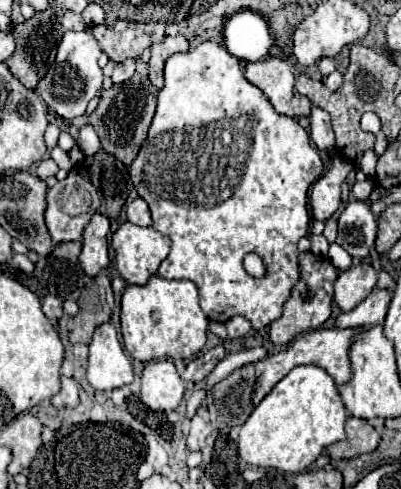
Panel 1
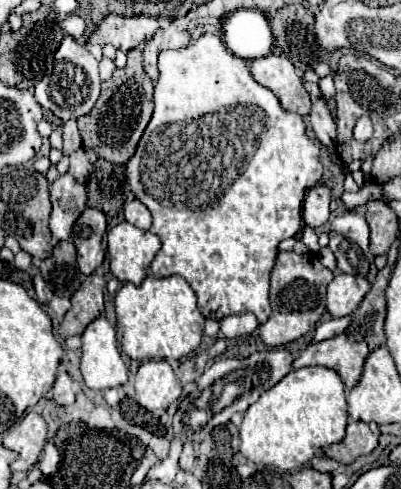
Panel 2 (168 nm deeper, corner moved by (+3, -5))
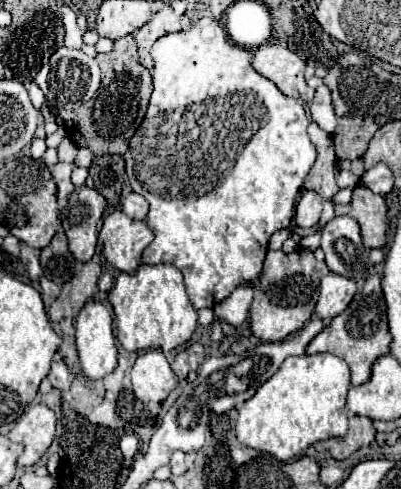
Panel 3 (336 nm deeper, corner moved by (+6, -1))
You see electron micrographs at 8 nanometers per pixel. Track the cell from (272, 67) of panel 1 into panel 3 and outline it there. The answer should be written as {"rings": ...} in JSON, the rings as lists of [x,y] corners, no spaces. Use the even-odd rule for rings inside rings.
{"rings":[[[263,44],[253,52],[251,66],[271,80],[285,96],[291,96],[301,102],[309,102],[313,98],[313,90],[307,86],[303,78],[305,62],[291,52],[287,46],[279,44]]]}

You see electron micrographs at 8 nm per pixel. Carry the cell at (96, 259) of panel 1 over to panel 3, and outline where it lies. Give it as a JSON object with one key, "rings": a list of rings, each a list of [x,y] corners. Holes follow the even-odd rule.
{"rings":[[[83,186],[69,196],[61,222],[69,238],[69,250],[79,262],[89,262],[95,254],[99,224],[105,208],[105,198],[93,188]]]}

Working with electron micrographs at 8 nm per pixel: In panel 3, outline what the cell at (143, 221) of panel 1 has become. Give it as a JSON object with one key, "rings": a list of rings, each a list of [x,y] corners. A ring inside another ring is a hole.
{"rings":[[[131,192],[125,200],[123,200],[123,212],[133,218],[133,220],[145,220],[147,212],[149,212],[149,204],[143,196]]]}

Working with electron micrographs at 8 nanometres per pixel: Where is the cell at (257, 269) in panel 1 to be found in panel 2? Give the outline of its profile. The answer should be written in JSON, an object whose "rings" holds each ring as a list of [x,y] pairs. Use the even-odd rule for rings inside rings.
{"rings":[[[278,252],[276,264],[270,276],[270,304],[272,316],[260,324],[258,336],[266,346],[284,346],[288,342],[298,340],[308,330],[316,326],[326,310],[326,286],[334,278],[334,274],[320,264],[314,252],[294,254],[294,252]]]}

